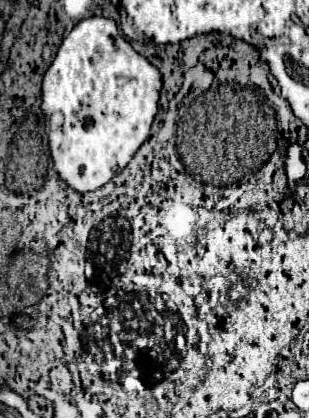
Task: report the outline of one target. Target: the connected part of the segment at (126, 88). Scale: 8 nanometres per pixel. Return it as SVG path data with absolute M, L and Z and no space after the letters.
M101 16L81 20L61 42L41 84L43 108L47 108L47 112L59 112L63 118L53 132L47 132L49 156L53 158L53 170L59 174L61 182L71 190L85 194L105 186L117 172L121 172L149 136L151 122L157 114L159 90L159 70L131 48L131 44L121 36L115 20Z

